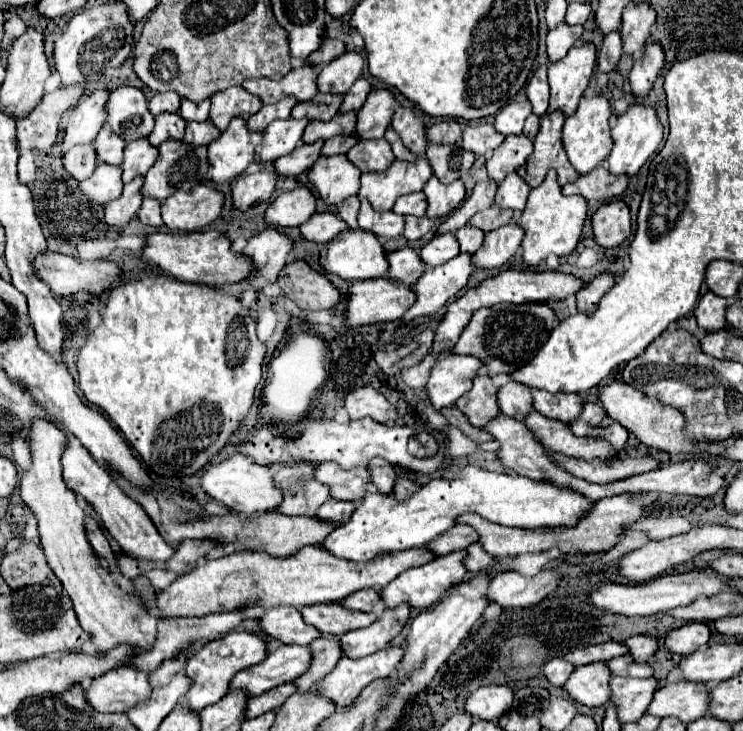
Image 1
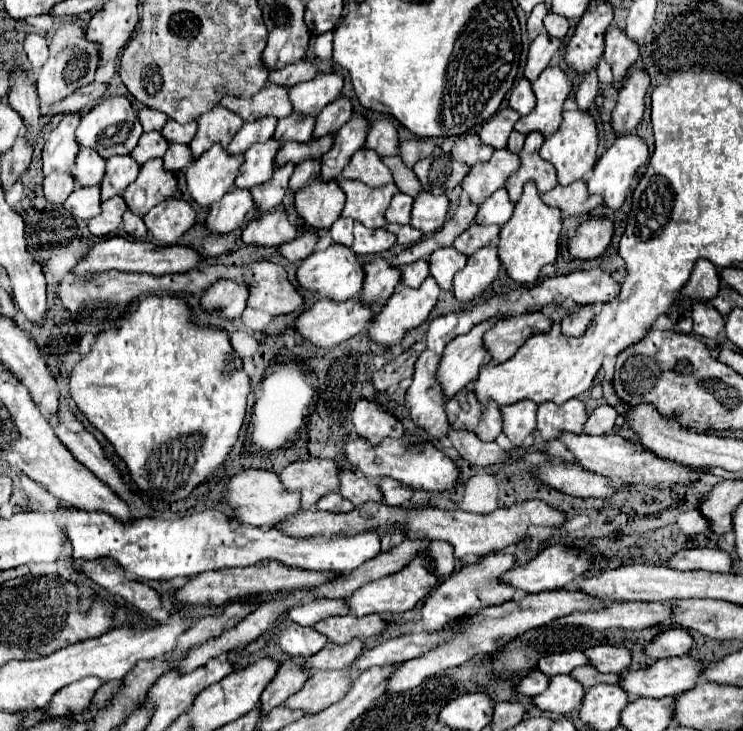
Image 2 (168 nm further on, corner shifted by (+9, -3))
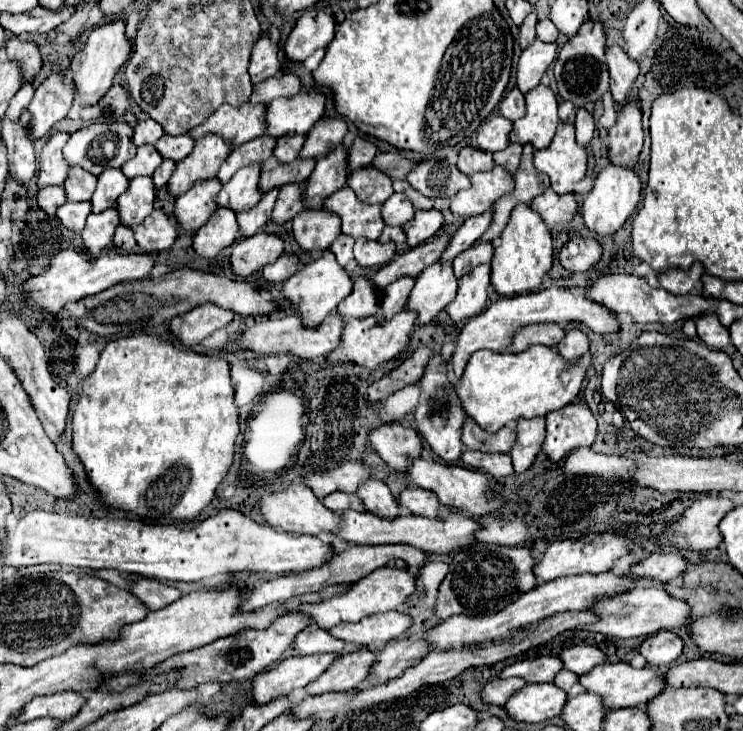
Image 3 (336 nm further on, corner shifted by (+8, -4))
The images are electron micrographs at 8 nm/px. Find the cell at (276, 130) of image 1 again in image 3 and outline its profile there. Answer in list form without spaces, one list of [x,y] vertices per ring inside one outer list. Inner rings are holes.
[[[250,163],[238,169],[236,175],[218,193],[218,205],[236,209],[236,211],[254,207],[262,197],[262,191],[258,187],[260,169],[262,169],[260,163]]]

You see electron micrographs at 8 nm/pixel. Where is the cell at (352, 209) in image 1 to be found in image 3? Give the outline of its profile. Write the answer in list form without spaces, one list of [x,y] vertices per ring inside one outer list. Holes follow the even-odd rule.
[[[340,233],[340,235],[336,237],[336,241],[332,243],[330,251],[336,255],[338,263],[340,263],[342,267],[346,267],[346,265],[354,259],[354,255],[352,255],[352,247],[354,247],[354,237]]]

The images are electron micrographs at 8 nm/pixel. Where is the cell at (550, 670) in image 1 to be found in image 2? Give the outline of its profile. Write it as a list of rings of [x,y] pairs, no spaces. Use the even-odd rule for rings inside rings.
[[[533,670],[533,672],[529,672],[527,676],[523,676],[515,686],[513,686],[513,690],[515,690],[515,694],[523,694],[523,696],[537,696],[539,692],[543,692],[545,688],[547,688],[547,682],[549,682],[549,678],[543,674],[543,672],[539,672],[539,670]]]

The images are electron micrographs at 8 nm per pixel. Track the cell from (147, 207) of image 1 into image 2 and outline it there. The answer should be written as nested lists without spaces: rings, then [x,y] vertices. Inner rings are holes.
[[[129,210],[123,214],[123,230],[133,238],[145,238],[147,236],[147,228],[143,224],[143,218],[135,216]]]

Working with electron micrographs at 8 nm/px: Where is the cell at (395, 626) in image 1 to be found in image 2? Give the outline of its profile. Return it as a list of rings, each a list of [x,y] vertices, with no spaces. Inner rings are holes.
[[[351,640],[345,646],[327,642],[327,646],[321,652],[317,652],[315,656],[309,656],[303,662],[303,668],[307,668],[307,670],[341,670],[341,668],[347,668],[363,652],[363,648],[365,646],[359,640]]]

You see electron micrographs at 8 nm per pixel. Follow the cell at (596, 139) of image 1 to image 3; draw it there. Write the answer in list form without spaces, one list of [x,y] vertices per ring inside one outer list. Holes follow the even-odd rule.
[[[574,123],[560,125],[552,143],[534,153],[534,165],[538,171],[548,173],[552,189],[560,195],[572,193],[588,169],[588,151],[576,143],[574,129]]]

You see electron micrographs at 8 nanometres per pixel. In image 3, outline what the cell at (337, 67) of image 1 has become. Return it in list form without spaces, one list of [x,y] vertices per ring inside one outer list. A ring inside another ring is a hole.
[[[298,93],[288,99],[274,99],[268,105],[268,135],[282,137],[282,135],[306,135],[312,125],[324,115],[326,97],[322,93]]]

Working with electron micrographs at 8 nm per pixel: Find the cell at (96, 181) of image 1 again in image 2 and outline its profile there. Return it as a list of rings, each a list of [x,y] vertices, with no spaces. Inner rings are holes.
[[[99,186],[91,188],[75,188],[73,194],[65,200],[65,210],[71,212],[73,218],[79,220],[91,220],[101,212],[101,198],[99,198]]]

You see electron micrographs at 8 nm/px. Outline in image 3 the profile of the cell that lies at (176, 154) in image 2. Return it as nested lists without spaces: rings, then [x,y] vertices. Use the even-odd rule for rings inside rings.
[[[164,159],[162,161],[162,165],[154,171],[154,175],[152,175],[152,179],[154,179],[154,185],[160,189],[162,185],[166,185],[168,183],[168,179],[172,177],[172,173],[174,173],[174,169],[176,169],[176,163],[172,163],[170,159]]]

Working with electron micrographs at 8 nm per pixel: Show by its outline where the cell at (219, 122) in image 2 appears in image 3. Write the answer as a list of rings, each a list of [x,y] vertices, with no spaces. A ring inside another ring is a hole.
[[[216,133],[202,135],[196,141],[192,153],[184,161],[178,161],[176,171],[168,181],[168,191],[172,195],[180,195],[196,181],[214,177],[230,151],[232,145],[224,137],[218,137]]]

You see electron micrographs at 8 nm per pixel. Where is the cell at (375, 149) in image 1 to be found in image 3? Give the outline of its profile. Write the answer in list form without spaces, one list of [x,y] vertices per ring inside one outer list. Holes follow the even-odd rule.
[[[372,165],[354,169],[348,175],[348,185],[364,203],[384,203],[394,193],[392,179]]]

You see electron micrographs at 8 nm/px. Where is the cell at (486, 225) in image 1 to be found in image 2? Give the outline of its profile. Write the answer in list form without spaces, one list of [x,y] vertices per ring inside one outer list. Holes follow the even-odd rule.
[[[471,224],[453,244],[453,248],[457,248],[457,252],[465,254],[465,256],[473,256],[473,252],[491,246],[497,242],[499,236],[499,226],[479,226],[479,224]]]

